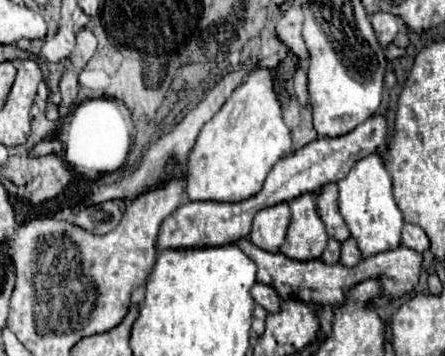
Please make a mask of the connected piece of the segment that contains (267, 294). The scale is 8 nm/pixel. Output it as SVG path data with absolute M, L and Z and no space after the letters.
M256 283L252 295L254 295L254 301L256 301L258 305L262 305L268 313L276 313L276 311L280 311L280 303L282 303L282 299L280 299L280 295L276 293L274 287L264 285L264 283Z

